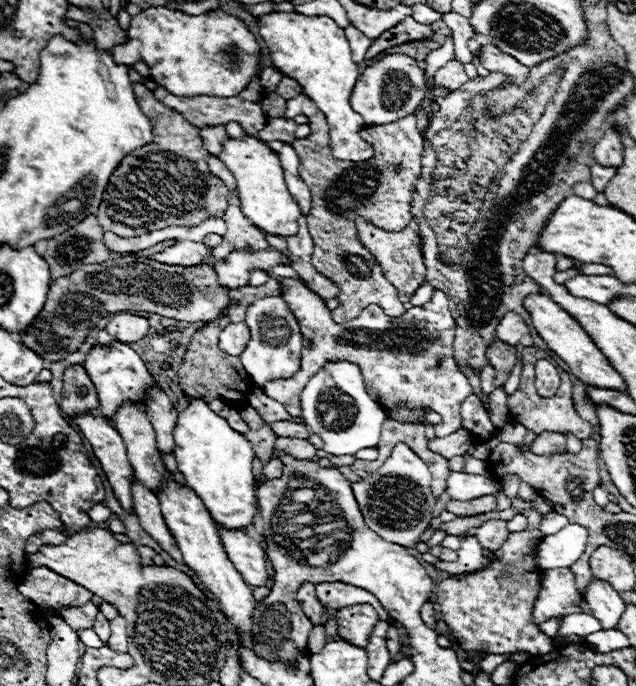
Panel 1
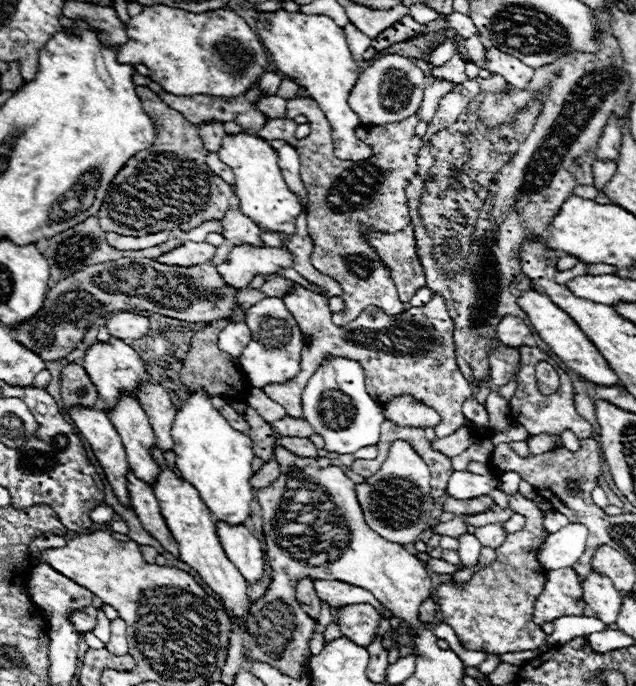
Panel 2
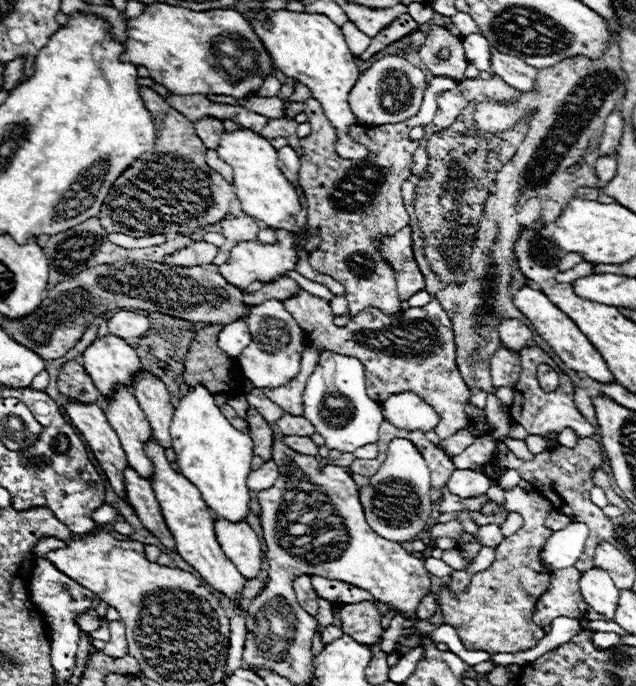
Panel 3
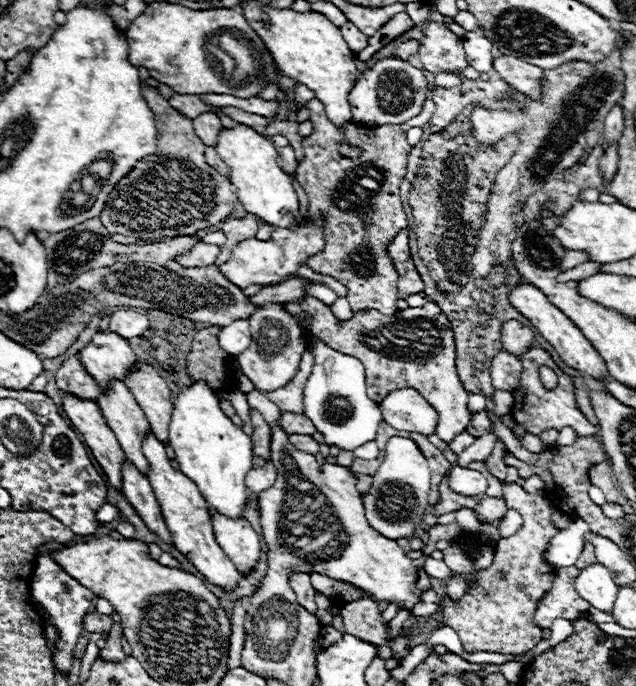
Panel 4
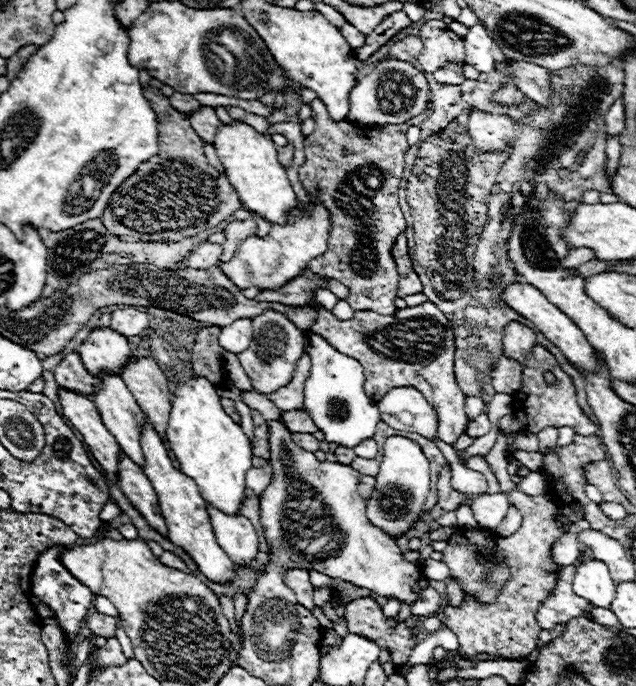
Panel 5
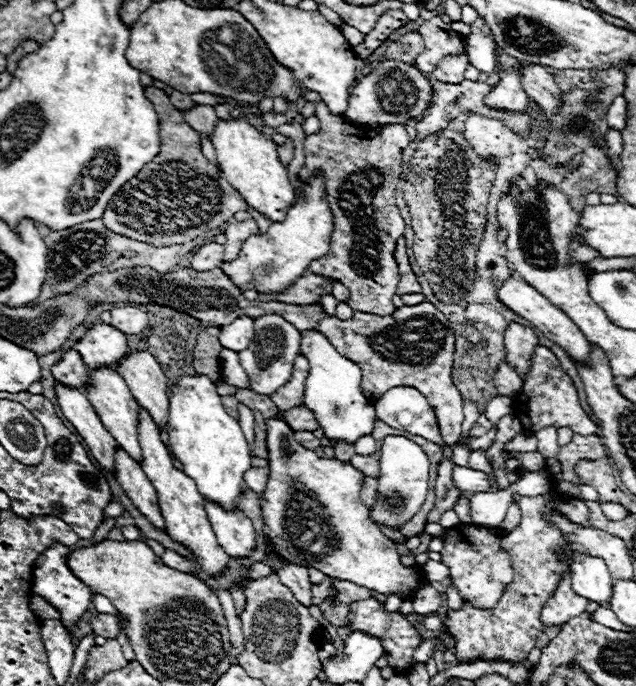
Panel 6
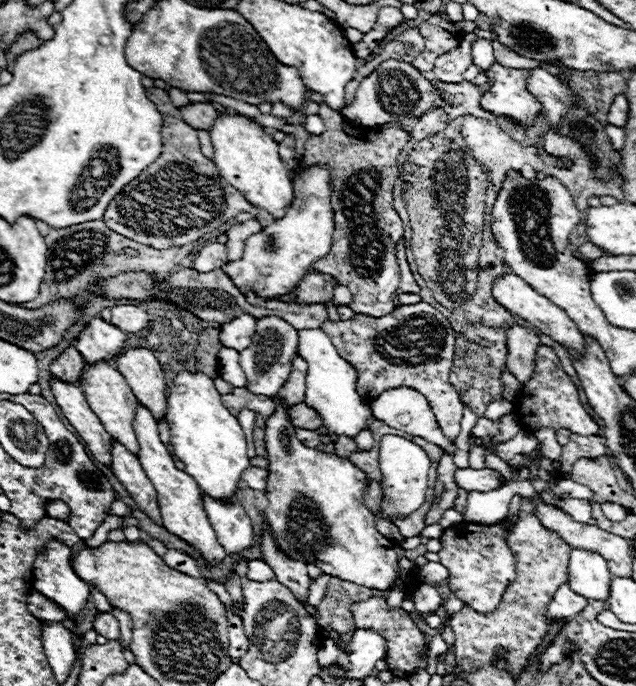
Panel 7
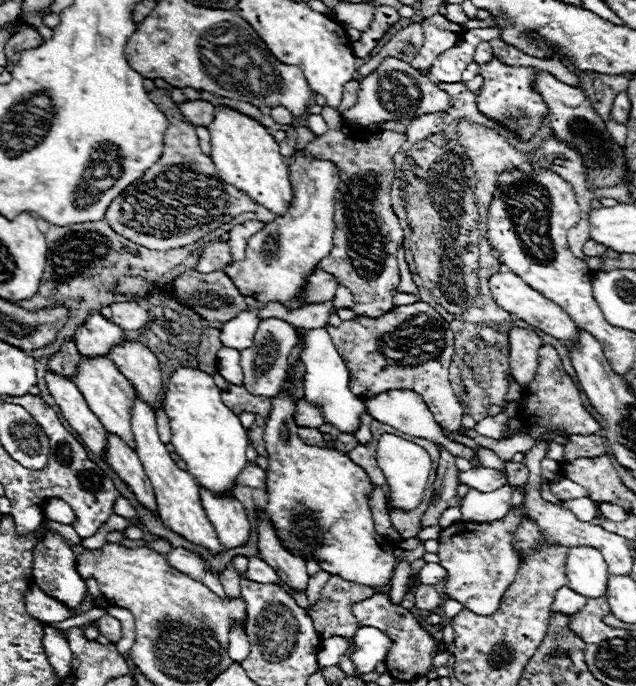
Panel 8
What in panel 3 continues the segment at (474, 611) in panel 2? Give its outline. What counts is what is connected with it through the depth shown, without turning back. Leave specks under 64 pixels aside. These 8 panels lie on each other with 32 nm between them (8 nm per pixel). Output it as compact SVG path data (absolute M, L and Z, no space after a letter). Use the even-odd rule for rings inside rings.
M514 488L506 492L506 510L522 514L524 526L500 542L500 588L496 588L494 578L482 576L478 578L478 588L470 584L462 594L454 594L444 586L438 594L444 624L456 630L466 650L484 650L490 654L522 652L534 648L544 638L544 630L532 622L532 614L540 594L544 594L550 582L550 570L540 562L540 552L552 534L552 530L544 526L552 504L540 494L524 494L520 488Z

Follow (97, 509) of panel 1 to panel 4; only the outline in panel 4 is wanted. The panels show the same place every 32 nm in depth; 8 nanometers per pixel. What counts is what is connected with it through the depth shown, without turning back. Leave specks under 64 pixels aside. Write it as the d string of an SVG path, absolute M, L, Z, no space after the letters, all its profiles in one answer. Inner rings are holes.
M104 504L104 506L96 512L96 520L98 520L100 524L112 522L112 520L116 520L118 516L120 516L120 512L118 512L118 508L112 506L112 504Z

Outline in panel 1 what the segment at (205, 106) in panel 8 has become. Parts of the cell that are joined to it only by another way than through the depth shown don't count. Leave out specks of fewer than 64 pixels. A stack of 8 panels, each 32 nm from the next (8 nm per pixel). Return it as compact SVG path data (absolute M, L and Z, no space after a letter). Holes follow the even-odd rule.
M212 126L212 128L202 128L200 136L204 140L204 148L208 150L208 154L218 156L222 152L222 146L226 142L226 130L224 126Z

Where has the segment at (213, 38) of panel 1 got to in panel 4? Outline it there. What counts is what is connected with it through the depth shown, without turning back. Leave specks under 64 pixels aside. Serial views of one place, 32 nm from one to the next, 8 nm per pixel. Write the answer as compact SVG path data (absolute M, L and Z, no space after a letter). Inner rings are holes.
M154 2L130 22L126 30L128 38L128 62L136 68L146 68L154 80L166 84L174 94L230 94L236 98L258 96L268 80L278 80L278 68L266 50L260 36L250 28L246 18L236 10L188 10L184 6L172 6L168 2ZM228 32L228 40L236 46L234 58L222 48L210 42L214 36Z

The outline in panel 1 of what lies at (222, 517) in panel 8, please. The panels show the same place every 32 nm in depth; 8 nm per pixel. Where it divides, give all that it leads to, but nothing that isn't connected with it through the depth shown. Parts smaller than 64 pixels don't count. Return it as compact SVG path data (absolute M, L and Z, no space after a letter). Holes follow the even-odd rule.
M220 530L224 550L228 550L228 558L232 558L232 564L248 582L248 586L264 586L268 582L266 572L266 552L262 546L248 536L246 530Z

